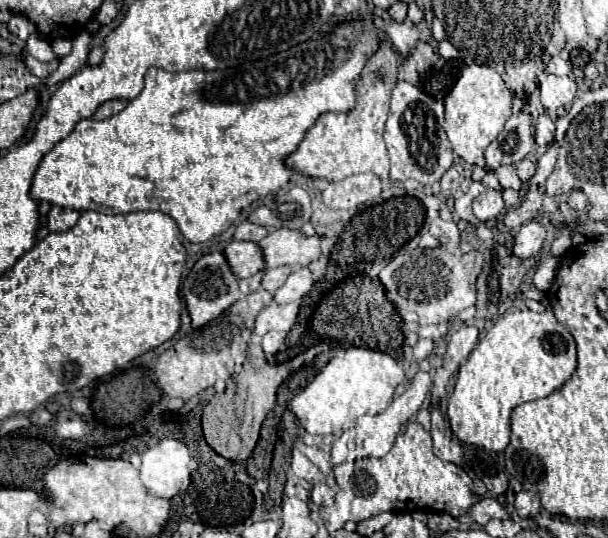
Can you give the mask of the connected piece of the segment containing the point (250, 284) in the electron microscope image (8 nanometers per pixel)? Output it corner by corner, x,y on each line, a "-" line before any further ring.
260,271
260,273
256,273
256,275
250,275
250,277
246,277
246,279
240,279
240,291
242,291
244,295
248,295
248,293
260,289
260,279
262,279
262,275
264,275
264,271

